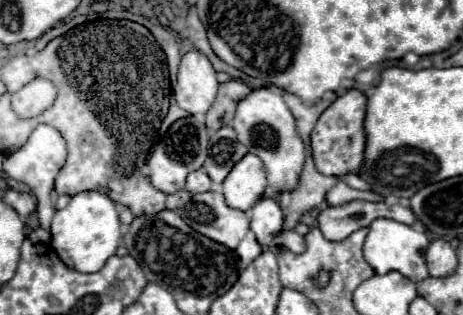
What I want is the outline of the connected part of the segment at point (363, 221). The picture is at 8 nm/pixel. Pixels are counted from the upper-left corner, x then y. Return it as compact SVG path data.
M350 201L338 207L326 207L318 215L318 229L322 231L324 239L328 241L342 241L350 237L354 231L368 227L374 219L386 217L394 219L406 225L412 225L416 221L412 209L402 205L388 205L384 201L380 203L368 203L368 201Z

